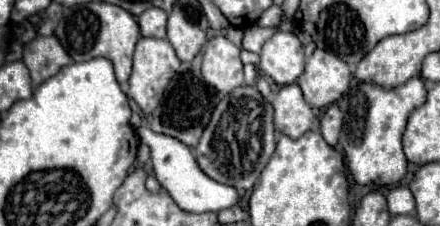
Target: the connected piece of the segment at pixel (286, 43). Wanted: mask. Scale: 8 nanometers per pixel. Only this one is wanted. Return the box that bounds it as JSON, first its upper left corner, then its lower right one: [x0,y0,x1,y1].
[261,32,305,84]

